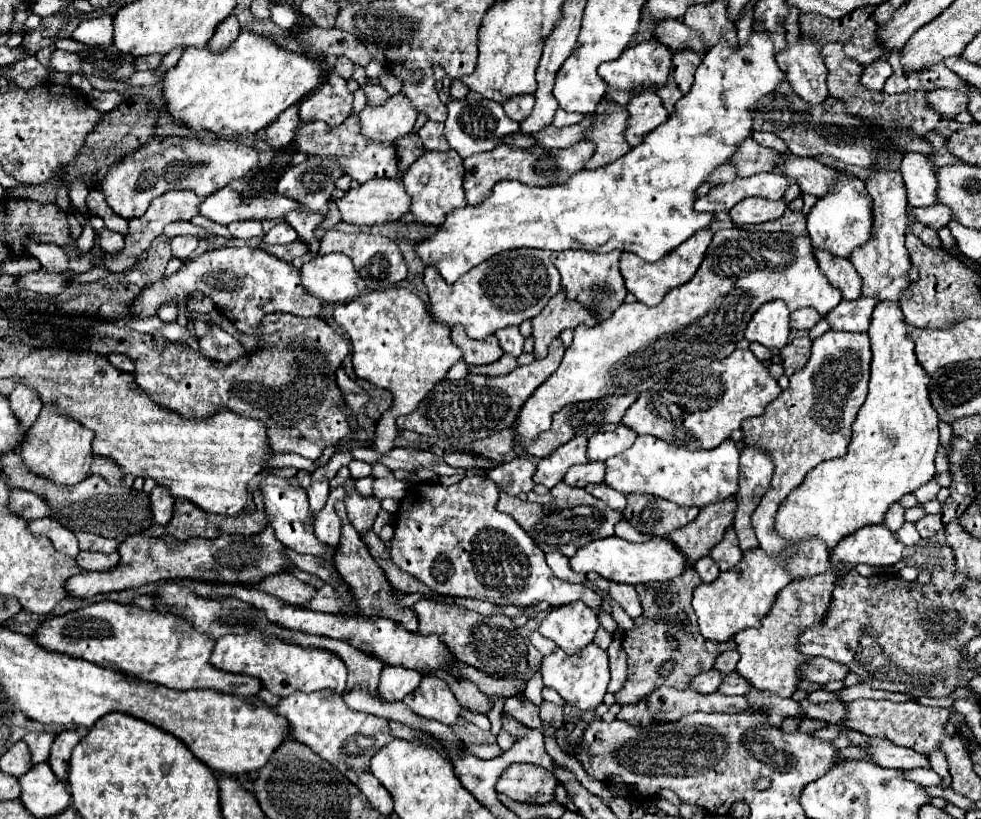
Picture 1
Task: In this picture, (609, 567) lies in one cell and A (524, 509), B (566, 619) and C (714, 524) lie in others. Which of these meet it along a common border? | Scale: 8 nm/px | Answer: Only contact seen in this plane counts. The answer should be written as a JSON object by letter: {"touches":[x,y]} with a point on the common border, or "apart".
{"A":{"touches":[590,542]},"B":"apart","C":{"touches":[678,549]}}

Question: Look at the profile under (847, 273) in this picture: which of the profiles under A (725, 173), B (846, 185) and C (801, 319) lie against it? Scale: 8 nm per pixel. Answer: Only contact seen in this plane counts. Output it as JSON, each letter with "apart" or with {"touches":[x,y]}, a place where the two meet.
{"A":"apart","B":{"touches":[830,252]},"C":"apart"}

